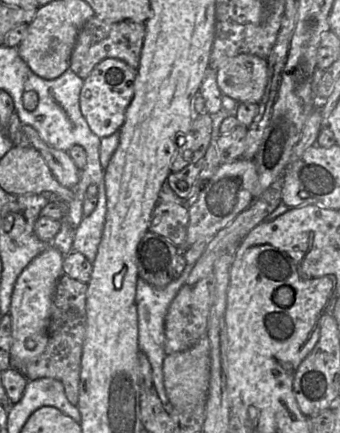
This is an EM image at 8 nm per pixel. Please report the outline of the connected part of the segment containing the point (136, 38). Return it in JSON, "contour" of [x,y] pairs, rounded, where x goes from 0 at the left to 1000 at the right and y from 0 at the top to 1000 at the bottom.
{"contour":[[[276,37],[247,55],[226,83],[206,134],[203,159],[241,182],[250,182],[291,143],[315,134],[353,136],[379,152],[403,157],[412,143],[426,76],[426,53],[382,46],[315,51]]]}

